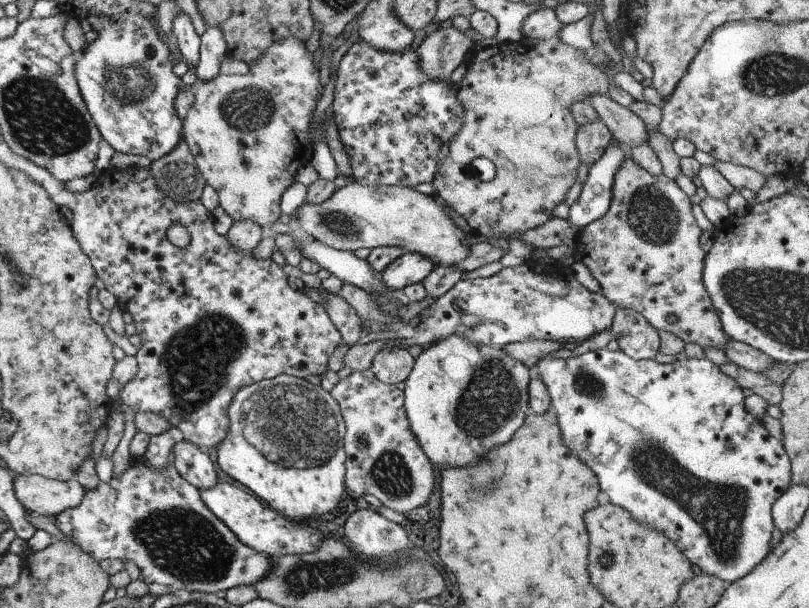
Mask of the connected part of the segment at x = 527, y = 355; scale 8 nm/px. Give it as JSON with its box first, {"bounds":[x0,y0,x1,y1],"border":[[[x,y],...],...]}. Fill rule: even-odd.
{"bounds":[502,339,564,370],"border":[[[532,339],[521,343],[510,343],[502,347],[502,350],[524,364],[526,368],[532,370],[540,362],[540,358],[548,356],[554,352],[562,353],[564,344],[556,341],[547,341],[544,339]]]}

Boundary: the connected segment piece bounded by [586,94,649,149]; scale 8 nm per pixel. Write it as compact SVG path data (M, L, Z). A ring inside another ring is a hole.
M609 94L588 96L588 103L598 112L601 121L610 129L614 139L632 149L648 142L647 126L632 110L614 102Z

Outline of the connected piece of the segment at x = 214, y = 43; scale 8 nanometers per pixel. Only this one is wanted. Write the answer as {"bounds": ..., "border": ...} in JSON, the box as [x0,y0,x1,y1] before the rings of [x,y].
{"bounds":[195,26,228,82],"border":[[[218,26],[206,27],[206,32],[201,34],[200,60],[195,66],[197,78],[200,82],[210,82],[210,80],[214,80],[216,76],[221,74],[220,67],[222,61],[227,57],[226,50],[228,50],[228,45],[222,30]]]}

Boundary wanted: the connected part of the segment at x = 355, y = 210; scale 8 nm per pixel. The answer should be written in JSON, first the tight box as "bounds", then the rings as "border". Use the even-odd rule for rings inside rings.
{"bounds":[294,181,472,266],"border":[[[354,181],[336,189],[322,204],[302,203],[294,217],[316,240],[353,253],[358,248],[396,247],[406,253],[420,254],[432,260],[435,266],[455,266],[470,254],[472,248],[468,240],[470,234],[455,225],[446,206],[412,187],[364,186]]]}

